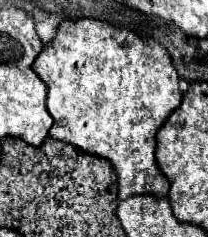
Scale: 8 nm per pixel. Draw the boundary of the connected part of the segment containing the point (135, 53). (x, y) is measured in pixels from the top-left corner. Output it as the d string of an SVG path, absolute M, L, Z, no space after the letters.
M96 18L64 20L32 66L48 86L48 112L54 118L54 126L50 128L52 138L108 158L118 174L120 200L132 194L168 194L168 178L162 174L154 158L156 132L180 104L182 94L178 90L178 72L172 64L172 56L156 38L138 36Z

